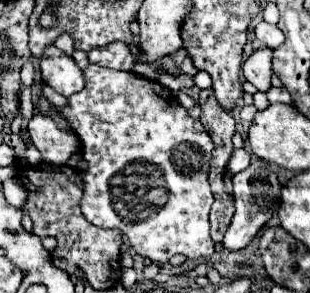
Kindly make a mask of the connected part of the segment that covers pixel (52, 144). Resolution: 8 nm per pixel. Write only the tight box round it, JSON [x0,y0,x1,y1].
[27,110,79,164]

